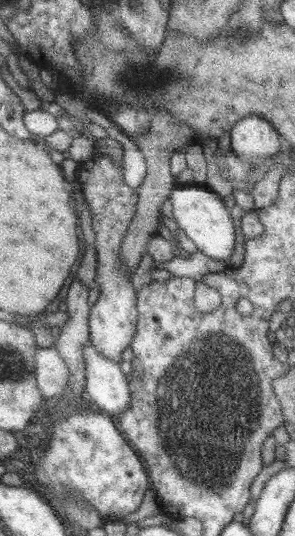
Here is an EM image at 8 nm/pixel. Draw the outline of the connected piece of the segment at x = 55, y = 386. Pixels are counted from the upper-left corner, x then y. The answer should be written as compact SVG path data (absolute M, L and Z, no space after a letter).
M55 346L37 347L33 374L35 374L37 388L45 399L63 393L65 383L69 382L65 362L61 360Z

